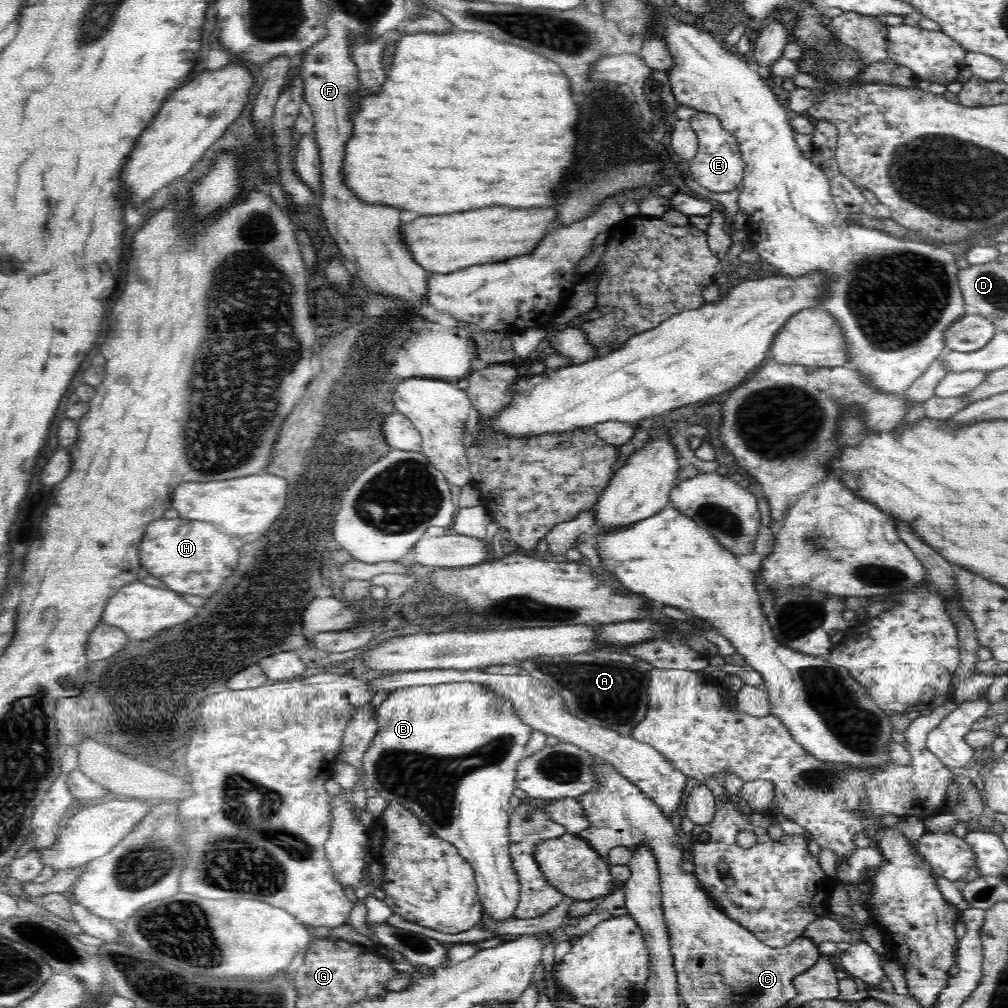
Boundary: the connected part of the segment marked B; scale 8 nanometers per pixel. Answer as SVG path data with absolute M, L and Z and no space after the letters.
M438 683L434 686L418 686L402 688L393 691L380 706L375 708L375 716L378 728L376 736L372 739L368 750L363 756L363 769L365 774L372 782L372 788L375 788L382 798L388 801L397 802L408 808L414 816L420 819L430 829L445 842L453 844L460 856L472 865L477 882L477 895L482 903L483 912L486 912L492 920L502 923L514 917L514 912L518 902L520 902L520 881L514 870L510 856L509 840L509 822L510 813L508 813L510 798L516 787L516 768L520 760L525 756L526 743L530 740L533 728L524 724L513 709L512 702L493 692L488 686L478 683Z

